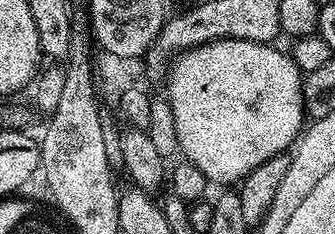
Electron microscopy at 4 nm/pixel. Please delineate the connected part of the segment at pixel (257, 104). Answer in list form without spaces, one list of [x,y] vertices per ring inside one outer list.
[[[215,39],[212,43],[181,51],[170,60],[165,84],[167,103],[171,106],[171,123],[175,126],[175,139],[183,150],[182,158],[197,165],[197,169],[201,169],[201,173],[205,173],[212,184],[238,184],[253,169],[257,169],[261,161],[269,161],[269,157],[284,154],[304,130],[304,76],[291,55],[277,48],[270,43]]]

